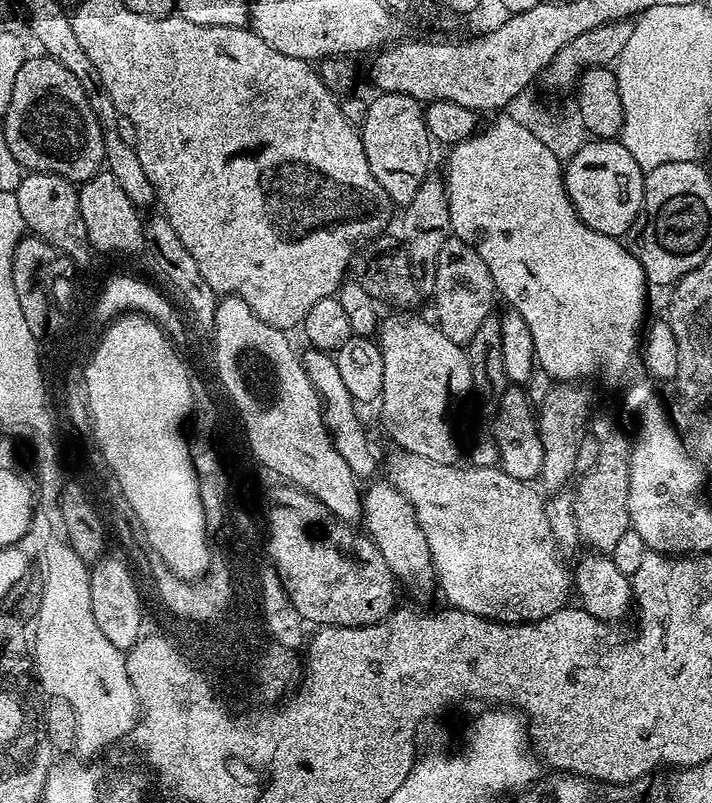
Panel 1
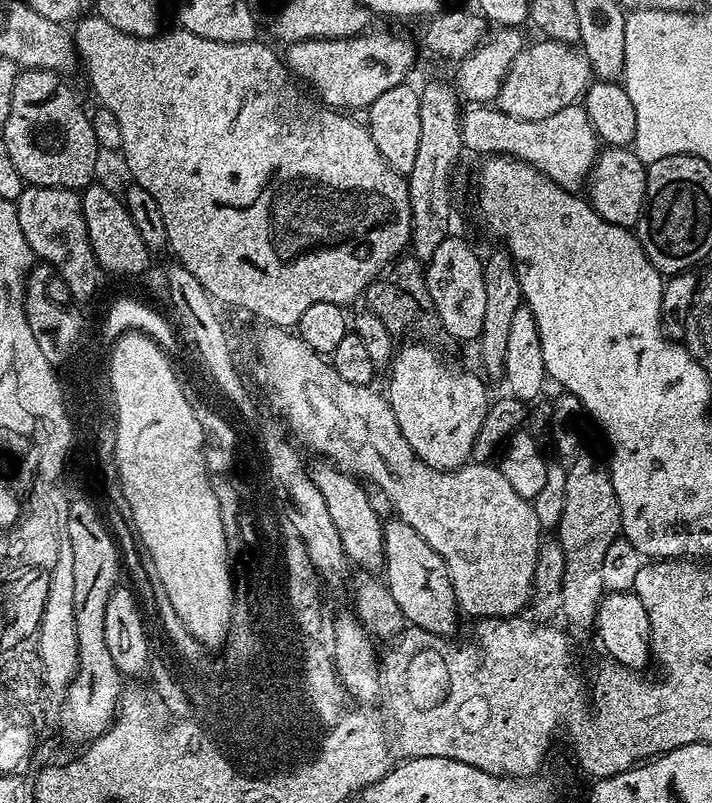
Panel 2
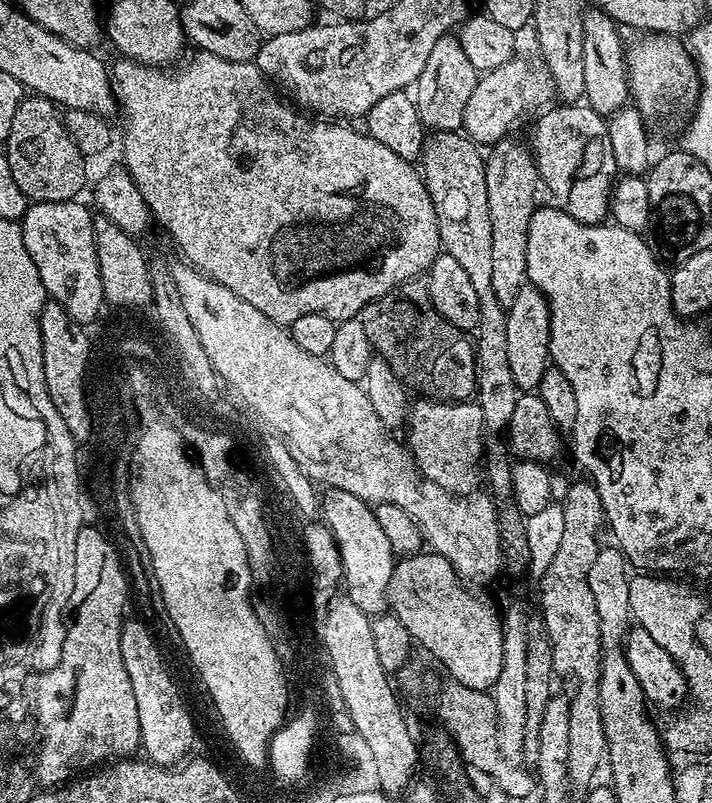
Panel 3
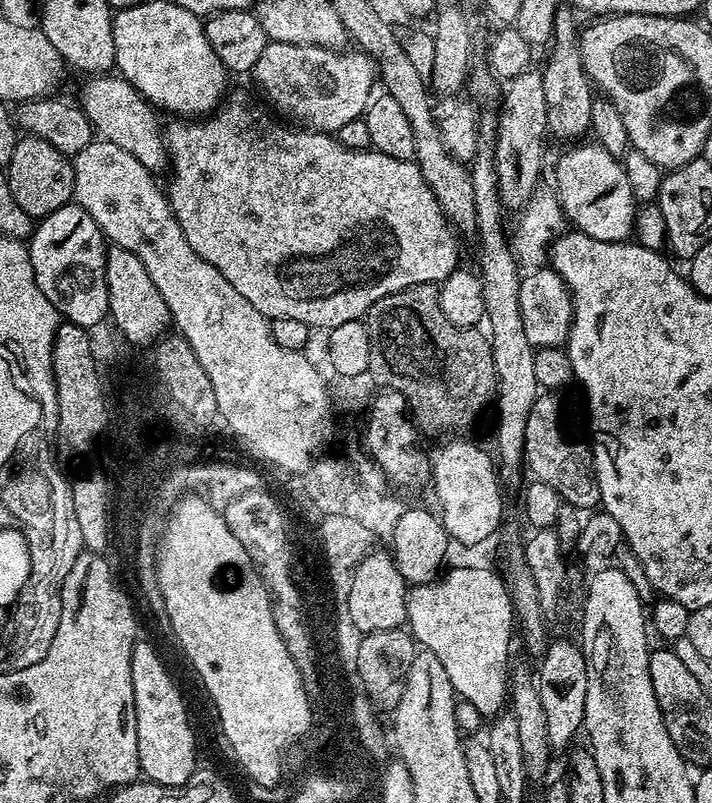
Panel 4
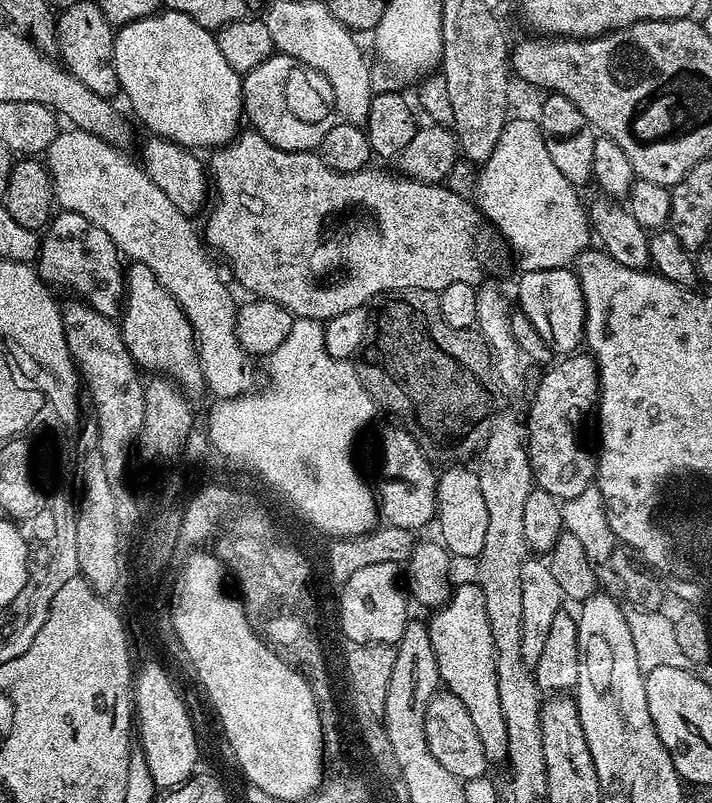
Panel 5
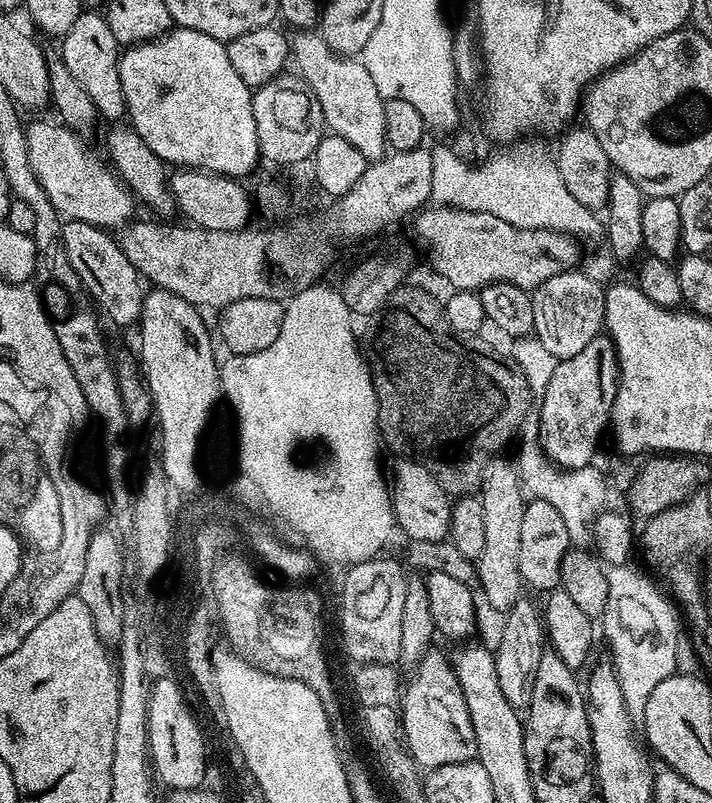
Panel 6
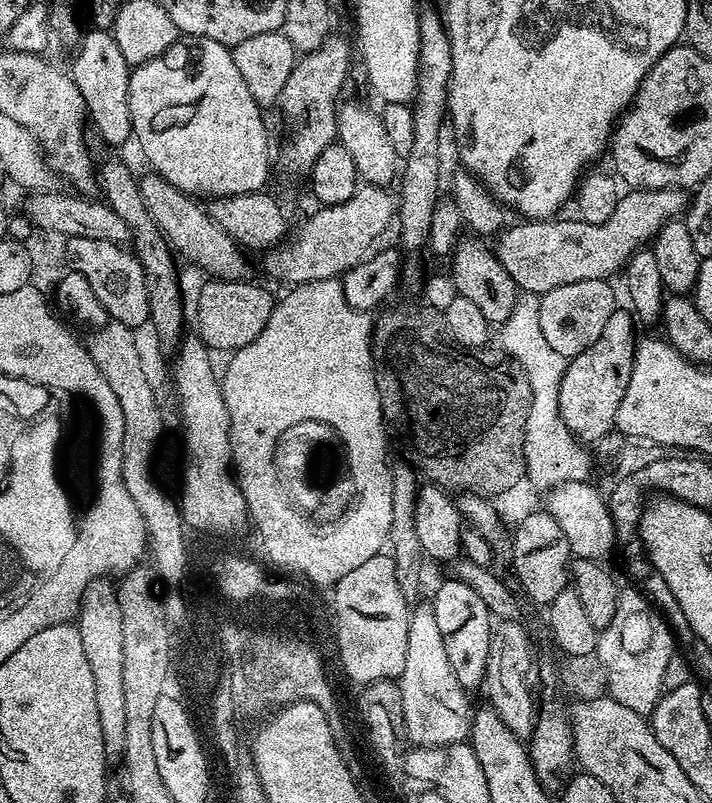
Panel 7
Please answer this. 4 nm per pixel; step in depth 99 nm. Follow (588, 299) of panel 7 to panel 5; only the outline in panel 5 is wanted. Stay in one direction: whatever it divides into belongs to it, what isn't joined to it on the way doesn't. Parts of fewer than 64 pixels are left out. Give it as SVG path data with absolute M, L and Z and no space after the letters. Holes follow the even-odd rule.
M571 267L558 269L542 269L537 272L525 272L520 276L520 304L519 311L524 312L526 318L533 323L533 326L541 334L545 342L556 354L572 354L576 348L585 343L584 323L586 322L586 302L582 294L580 280L576 277Z

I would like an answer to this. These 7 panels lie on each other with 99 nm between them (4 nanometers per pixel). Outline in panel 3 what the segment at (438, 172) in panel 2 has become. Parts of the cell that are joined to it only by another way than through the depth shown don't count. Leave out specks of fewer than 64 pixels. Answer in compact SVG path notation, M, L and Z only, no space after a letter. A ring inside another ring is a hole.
M447 34L438 39L414 85L418 118L425 129L433 133L457 131L463 125L466 102L470 102L470 94L474 94L477 79L476 67L471 64L470 58L466 58L466 50L462 50L459 35Z

